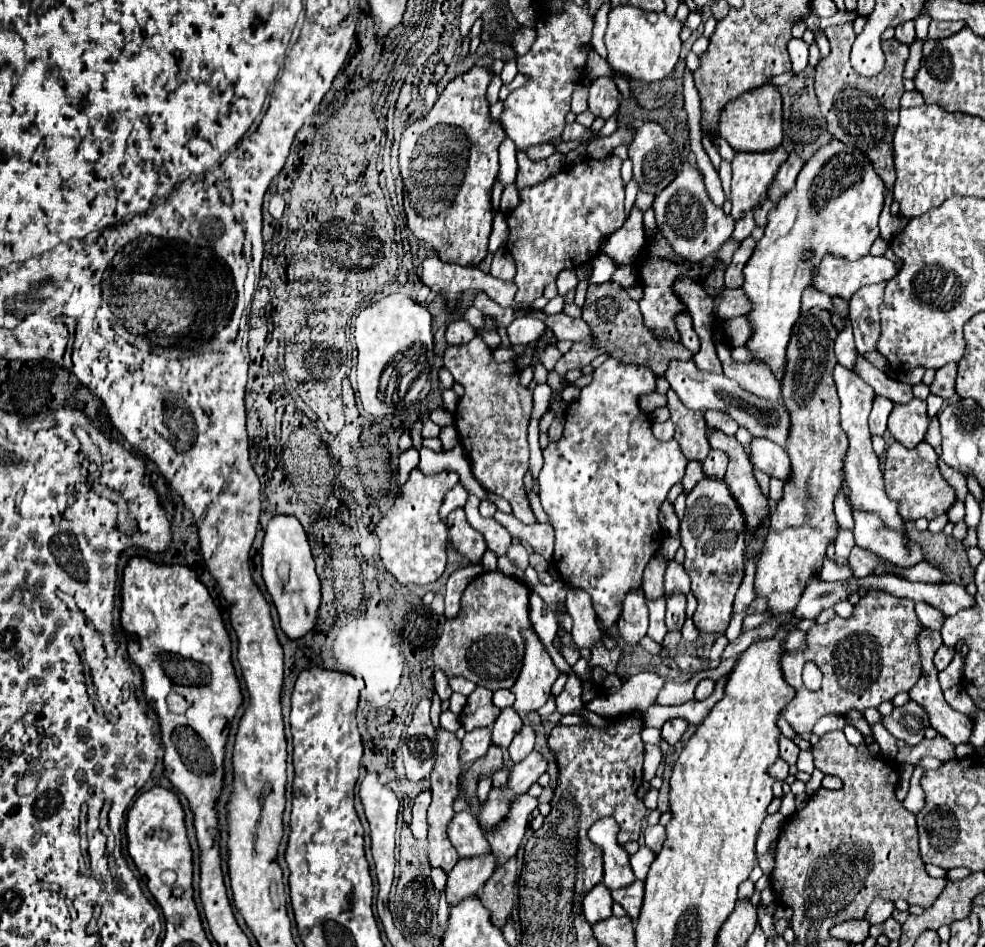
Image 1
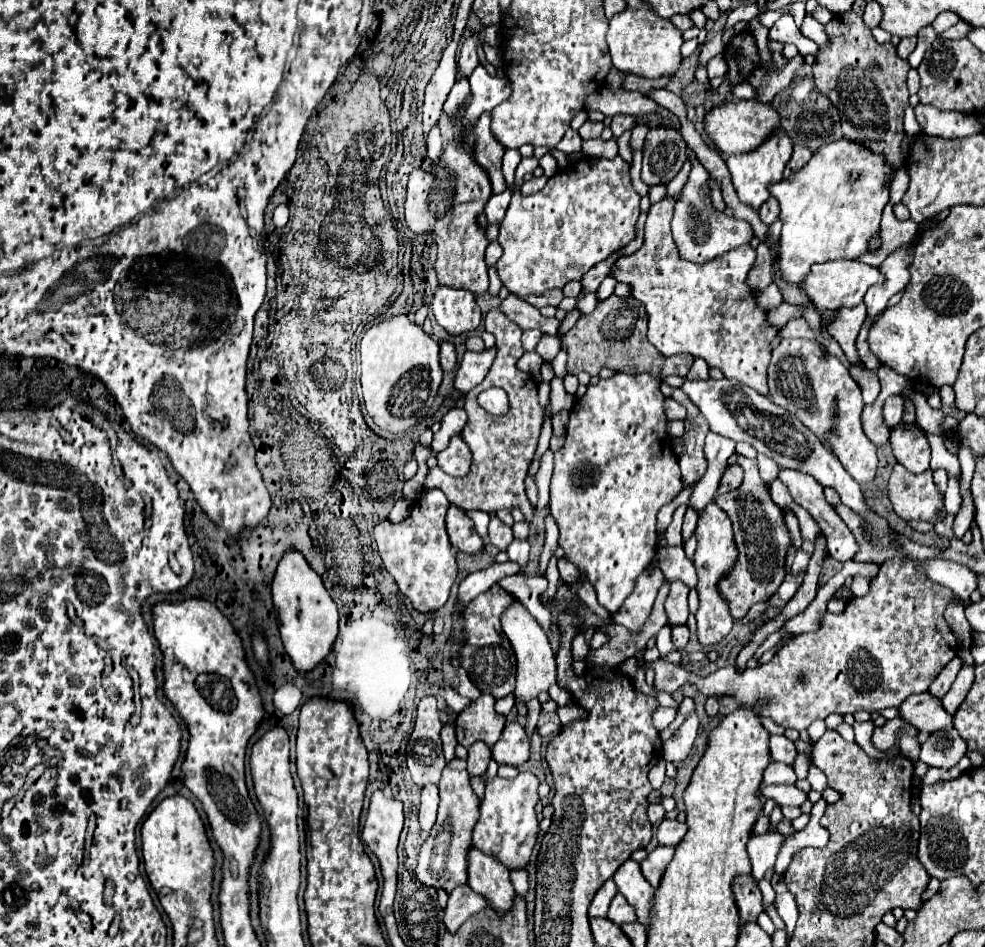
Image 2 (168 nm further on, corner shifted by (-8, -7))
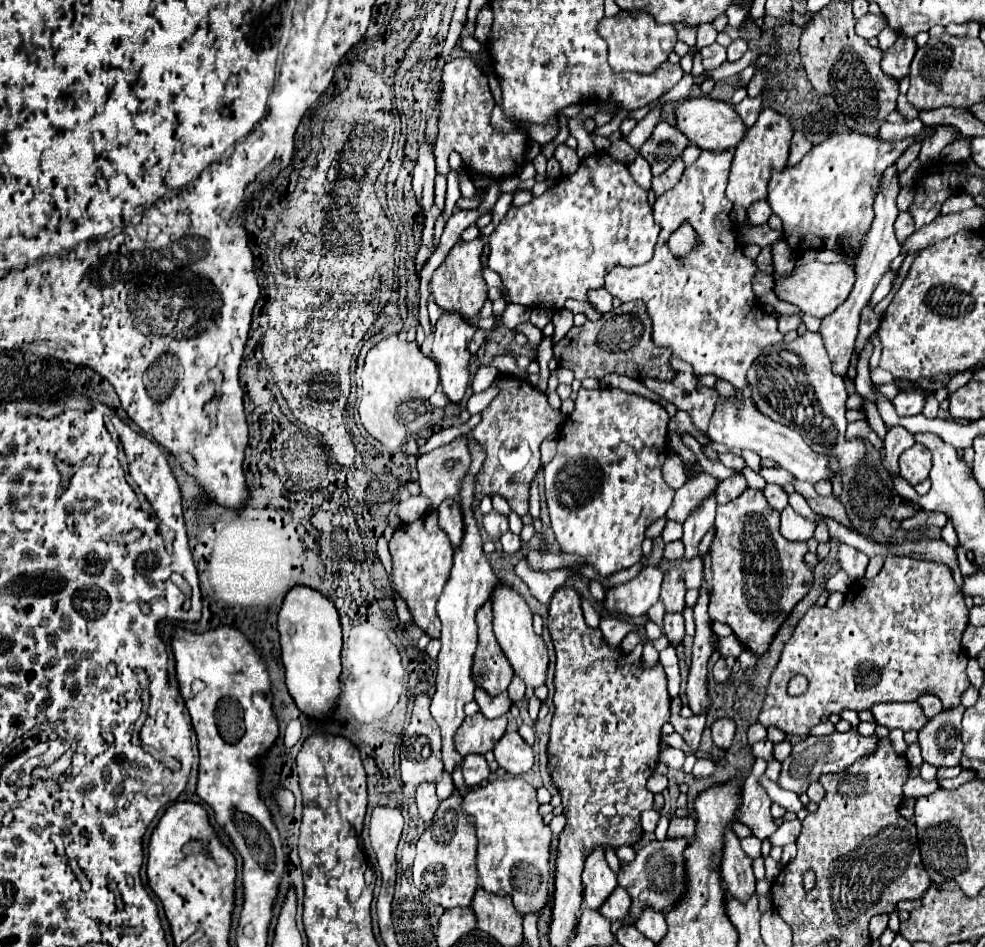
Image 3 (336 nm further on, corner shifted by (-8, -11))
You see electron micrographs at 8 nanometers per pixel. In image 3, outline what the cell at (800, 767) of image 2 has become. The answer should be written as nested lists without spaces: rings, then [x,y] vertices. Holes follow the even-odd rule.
[[[849,730],[845,734],[835,732],[831,736],[807,736],[799,744],[795,744],[789,758],[783,760],[779,786],[785,790],[791,790],[795,794],[803,794],[803,792],[807,792],[807,786],[813,780],[817,780],[821,774],[845,772],[855,760],[875,754],[877,746],[879,746],[879,736],[875,736],[875,734],[873,736],[861,736],[855,730]]]

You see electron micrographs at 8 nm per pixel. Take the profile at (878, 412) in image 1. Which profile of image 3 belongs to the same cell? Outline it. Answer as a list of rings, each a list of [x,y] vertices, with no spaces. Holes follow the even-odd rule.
[[[899,392],[893,400],[893,406],[899,416],[915,416],[923,410],[923,394],[921,392]]]

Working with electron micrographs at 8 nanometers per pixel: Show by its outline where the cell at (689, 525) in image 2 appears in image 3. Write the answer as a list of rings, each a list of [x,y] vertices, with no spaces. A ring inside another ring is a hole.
[[[675,540],[675,542],[665,544],[665,552],[663,552],[663,556],[665,556],[667,560],[677,560],[677,558],[683,558],[683,554],[685,554],[683,540]]]

